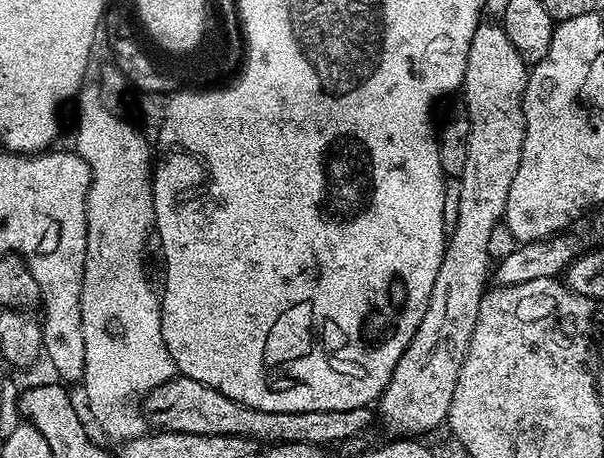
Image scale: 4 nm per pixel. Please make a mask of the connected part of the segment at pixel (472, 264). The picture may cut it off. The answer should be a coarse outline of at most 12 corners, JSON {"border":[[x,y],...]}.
{"border":[[478,23],[467,165],[431,301],[379,400],[394,436],[449,418],[525,140],[527,64]]}

